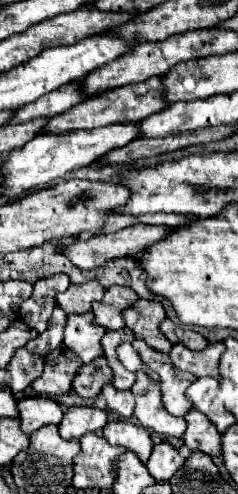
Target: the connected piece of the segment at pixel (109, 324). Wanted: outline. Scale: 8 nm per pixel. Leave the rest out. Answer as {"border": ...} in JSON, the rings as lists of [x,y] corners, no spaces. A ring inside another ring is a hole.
{"border":[[[113,286],[105,292],[103,300],[93,304],[95,322],[107,330],[119,330],[125,326],[121,310],[131,306],[137,300],[137,294],[129,286]]]}

